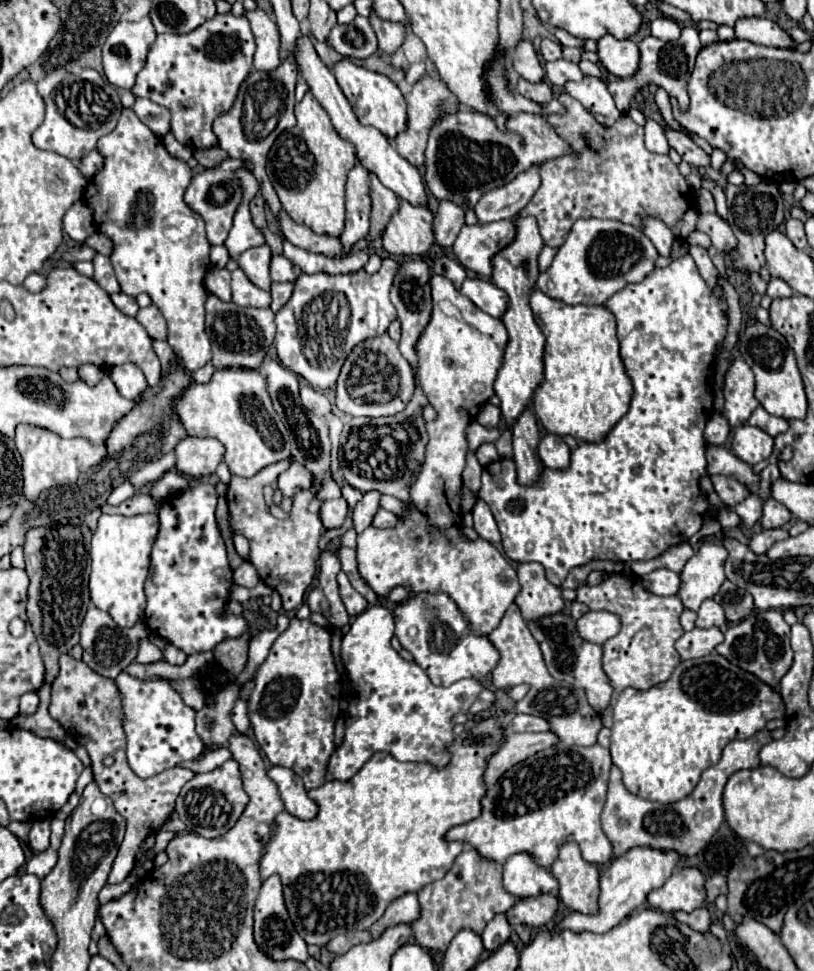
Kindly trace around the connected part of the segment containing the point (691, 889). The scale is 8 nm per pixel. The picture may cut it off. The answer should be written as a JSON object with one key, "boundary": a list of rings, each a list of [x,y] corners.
{"boundary":[[[697,868],[675,870],[661,888],[649,894],[647,900],[661,912],[693,912],[707,902],[705,876]]]}

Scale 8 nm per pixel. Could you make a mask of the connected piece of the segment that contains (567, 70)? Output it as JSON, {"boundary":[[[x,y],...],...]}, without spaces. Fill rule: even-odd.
{"boundary":[[[555,60],[555,62],[547,62],[545,64],[545,76],[551,84],[555,86],[563,86],[567,80],[581,80],[583,72],[579,70],[577,64],[567,62],[567,60]]]}

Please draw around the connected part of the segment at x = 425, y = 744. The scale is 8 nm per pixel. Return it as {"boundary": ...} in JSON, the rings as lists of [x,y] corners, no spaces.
{"boundary":[[[369,606],[365,612],[361,612],[353,624],[351,630],[343,638],[341,646],[341,658],[345,664],[345,670],[351,680],[351,688],[357,694],[357,714],[347,716],[345,720],[345,740],[343,744],[333,752],[329,760],[329,772],[327,780],[349,780],[353,774],[361,770],[361,766],[375,754],[375,752],[387,752],[393,758],[401,762],[429,762],[437,768],[443,768],[449,764],[449,752],[447,746],[453,744],[453,716],[463,712],[467,714],[471,704],[477,700],[479,692],[485,690],[485,686],[479,680],[467,678],[451,684],[449,688],[433,686],[427,674],[415,664],[403,660],[391,646],[391,636],[395,632],[393,624],[393,612],[383,606]]]}

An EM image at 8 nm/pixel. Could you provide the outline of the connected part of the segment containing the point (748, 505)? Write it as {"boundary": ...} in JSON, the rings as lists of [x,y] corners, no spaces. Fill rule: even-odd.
{"boundary":[[[751,494],[747,500],[735,506],[735,512],[741,516],[741,520],[747,526],[753,526],[761,518],[761,500],[755,494]]]}

